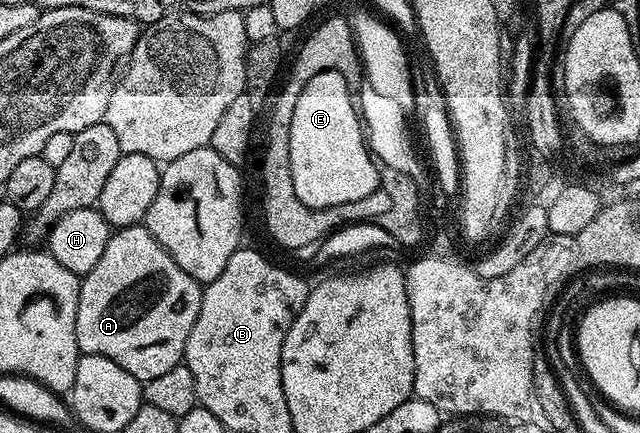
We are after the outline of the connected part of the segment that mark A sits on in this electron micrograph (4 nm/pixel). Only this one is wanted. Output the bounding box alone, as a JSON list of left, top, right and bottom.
[75,225,202,384]

